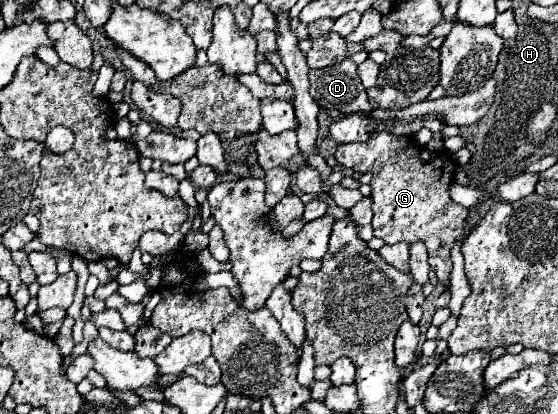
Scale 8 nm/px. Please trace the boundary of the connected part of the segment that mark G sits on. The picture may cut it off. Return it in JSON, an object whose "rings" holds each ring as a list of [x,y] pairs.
{"rings":[[[377,131],[367,139],[367,143],[347,143],[339,145],[335,151],[339,165],[351,167],[359,173],[371,173],[373,187],[373,231],[387,245],[405,241],[415,243],[423,241],[429,251],[429,265],[433,267],[441,285],[449,287],[451,277],[451,257],[449,251],[455,239],[463,233],[465,219],[469,211],[457,205],[449,197],[449,187],[457,165],[449,153],[429,151],[427,147],[417,145],[411,137],[395,137],[385,131]]]}

